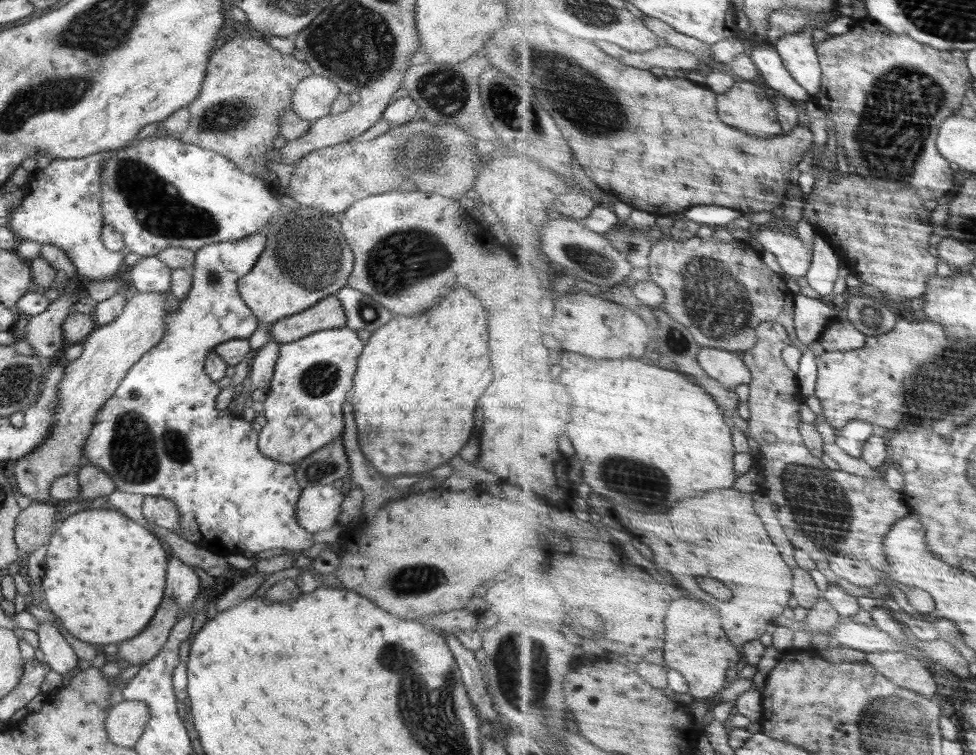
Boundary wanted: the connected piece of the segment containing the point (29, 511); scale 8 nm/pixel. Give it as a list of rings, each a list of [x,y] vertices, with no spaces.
[[[32,502],[22,509],[15,522],[14,541],[20,554],[32,553],[42,545],[48,545],[54,533],[56,506],[47,502]]]

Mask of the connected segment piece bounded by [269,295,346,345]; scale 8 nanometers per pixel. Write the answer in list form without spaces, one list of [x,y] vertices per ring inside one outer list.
[[[336,296],[324,298],[298,314],[292,314],[269,326],[270,338],[279,345],[294,342],[310,334],[345,327],[346,314]]]

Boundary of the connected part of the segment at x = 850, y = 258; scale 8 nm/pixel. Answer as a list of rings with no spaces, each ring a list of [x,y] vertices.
[[[826,154],[821,158],[824,167],[824,178],[815,182],[813,192],[807,196],[805,216],[813,228],[828,235],[828,239],[834,241],[834,245],[844,263],[854,274],[861,274],[865,282],[878,287],[885,298],[895,302],[909,302],[913,298],[924,297],[929,288],[929,279],[938,276],[938,263],[942,260],[936,255],[930,254],[930,236],[934,234],[931,226],[931,212],[926,208],[926,200],[910,190],[876,190],[876,186],[870,186],[862,176],[837,174],[837,162],[831,162]]]

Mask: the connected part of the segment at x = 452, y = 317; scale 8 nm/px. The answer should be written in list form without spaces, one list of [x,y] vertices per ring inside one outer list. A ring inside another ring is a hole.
[[[458,286],[436,306],[418,315],[393,315],[364,343],[350,405],[360,450],[379,473],[391,478],[408,474],[424,476],[426,470],[448,464],[446,460],[464,448],[472,436],[478,400],[494,380],[488,352],[488,316],[482,302],[470,290]],[[436,452],[442,458],[440,462],[436,462]]]

